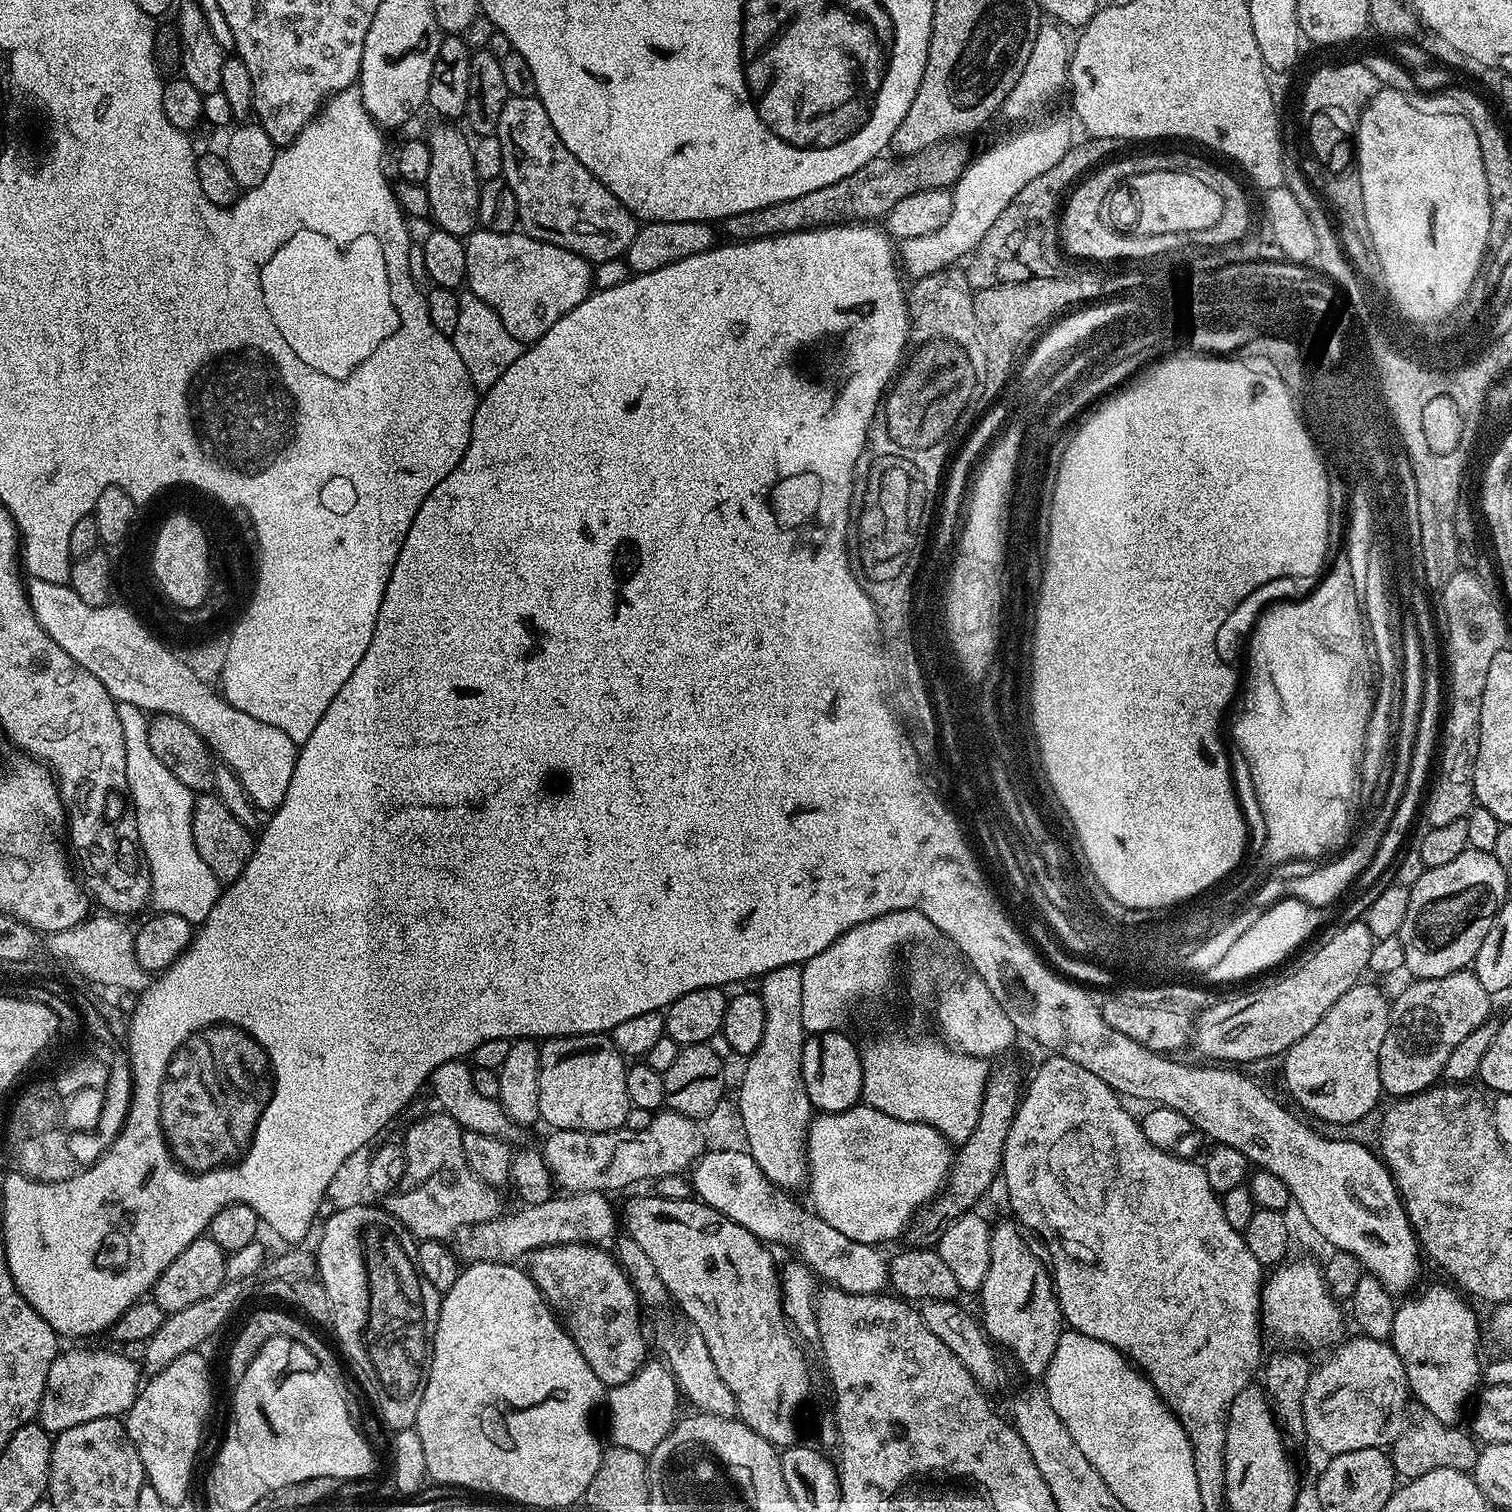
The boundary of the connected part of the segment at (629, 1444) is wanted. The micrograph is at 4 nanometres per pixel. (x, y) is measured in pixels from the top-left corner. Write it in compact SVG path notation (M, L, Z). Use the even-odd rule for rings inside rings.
M645 1363L644 1367L634 1374L634 1378L611 1385L607 1389L608 1428L612 1431L611 1443L617 1448L651 1454L658 1446L658 1442L662 1442L662 1438L670 1435L678 1423L676 1378L663 1363L652 1363Z

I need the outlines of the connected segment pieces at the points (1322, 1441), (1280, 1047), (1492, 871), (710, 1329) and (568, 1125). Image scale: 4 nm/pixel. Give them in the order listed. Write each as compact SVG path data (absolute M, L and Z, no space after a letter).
M1356 1334L1353 1340L1345 1339L1332 1354L1329 1360L1315 1365L1310 1382L1306 1386L1306 1398L1302 1398L1305 1437L1309 1441L1312 1439L1322 1451L1328 1452L1327 1454L1367 1448L1387 1449L1406 1427L1404 1396L1407 1397L1409 1391L1402 1358L1398 1358L1389 1341L1371 1340L1363 1334Z
M1363 919L1340 928L1301 968L1281 978L1277 984L1256 988L1245 996L1233 1000L1220 1000L1212 1004L1194 1020L1194 1040L1200 1043L1200 1052L1212 1062L1231 1062L1236 1066L1251 1060L1264 1060L1267 1056L1279 1057L1298 1042L1368 972L1370 950L1374 937Z
M1467 848L1458 854L1458 858L1446 862L1446 866L1425 868L1422 878L1412 884L1408 893L1410 906L1406 906L1406 918L1399 934L1402 950L1406 950L1404 966L1407 975L1412 975L1412 978L1429 980L1465 971L1475 961L1478 946L1482 946L1486 934L1490 934L1490 926L1494 926L1498 910L1509 899L1510 885L1495 854Z
M636 1194L625 1202L623 1208L621 1206L620 1218L625 1233L634 1238L634 1242L638 1242L638 1246L642 1246L642 1250L646 1250L646 1255L650 1258L654 1270L658 1270L658 1278L662 1278L669 1297L680 1303L680 1308L684 1311L681 1312L683 1319L687 1320L689 1324L693 1324L702 1334L702 1338L706 1342L706 1350L710 1350L710 1358L714 1358L714 1366L718 1366L718 1374L722 1374L722 1382L726 1382L726 1386L730 1386L730 1394L734 1394L736 1416L743 1420L746 1426L750 1426L750 1430L754 1430L771 1444L791 1446L797 1443L796 1419L800 1416L800 1407L803 1406L804 1399L807 1398L812 1384L808 1381L808 1360L800 1353L799 1346L801 1347L801 1345L798 1343L797 1337L790 1331L788 1321L784 1319L784 1307L780 1297L780 1272L778 1271L778 1264L776 1268L771 1254L768 1253L769 1245L759 1240L745 1227L739 1226L730 1218L726 1218L720 1211L714 1210L709 1204L702 1203L698 1198L674 1200L655 1194L644 1197Z
M607 1035L554 1036L539 1045L538 1110L549 1129L609 1132L624 1127L629 1110L625 1057Z

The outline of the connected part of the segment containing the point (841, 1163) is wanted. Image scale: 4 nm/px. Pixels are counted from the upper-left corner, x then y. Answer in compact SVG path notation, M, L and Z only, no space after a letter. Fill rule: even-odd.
M861 1102L855 1108L845 1112L822 1112L813 1119L808 1126L808 1183L806 1192L812 1195L811 1207L817 1216L821 1216L834 1230L846 1234L849 1238L854 1238L857 1242L884 1246L887 1240L892 1240L895 1236L903 1237L906 1229L917 1219L921 1208L936 1199L945 1187L948 1174L952 1170L954 1159L954 1148L947 1136L944 1136L934 1126L929 1124L915 1124L914 1122L902 1122L898 1118L890 1118L890 1114L882 1114L882 1110L874 1110L867 1104Z

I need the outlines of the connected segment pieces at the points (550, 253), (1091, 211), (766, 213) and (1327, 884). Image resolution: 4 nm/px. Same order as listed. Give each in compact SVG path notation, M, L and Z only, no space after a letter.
M473 230L464 240L467 291L501 316L502 325L521 342L534 342L593 291L593 265L562 246L547 244L523 231Z
M1144 152L1141 156L1128 156L1123 158L1112 158L1101 163L1095 170L1087 173L1069 191L1060 213L1060 223L1058 225L1058 240L1064 252L1078 254L1081 262L1095 262L1100 260L1100 250L1096 242L1096 228L1100 228L1106 223L1102 213L1106 208L1106 201L1113 188L1121 180L1129 180L1138 172L1192 172L1200 170L1204 160L1200 156L1191 156L1188 152Z
M953 138L916 156L893 158L881 154L866 162L862 170L854 170L854 174L842 178L842 182L830 182L830 186L810 190L810 194L802 194L799 198L786 198L786 202L774 202L758 210L746 210L746 214L728 216L722 221L722 232L724 228L729 241L739 242L761 240L763 236L781 236L784 232L879 221L879 216L880 219L887 217L888 211L910 194L925 192L927 188L951 189L970 163L968 148L964 144L967 143L963 139Z
M1411 631L1408 632L1399 633L1398 636L1398 652L1402 657L1403 695L1398 707L1398 727L1394 732L1394 755L1390 760L1390 775L1387 777L1386 787L1383 789L1383 792L1385 791L1384 801L1381 802L1376 817L1369 822L1368 829L1357 838L1356 844L1354 840L1335 858L1324 862L1329 862L1329 864L1321 863L1316 866L1321 866L1321 868L1316 868L1313 872L1306 873L1305 876L1288 876L1285 880L1266 881L1257 892L1251 893L1253 909L1265 910L1282 900L1296 899L1308 903L1316 909L1324 910L1327 904L1334 903L1348 887L1351 889L1355 885L1356 879L1362 874L1362 870L1366 870L1366 866L1370 866L1370 858L1374 858L1374 850L1378 850L1378 842L1382 842L1382 838L1386 834L1386 826L1390 822L1390 818L1394 818L1394 810L1398 810L1398 802L1402 798L1410 774L1412 751L1416 745L1416 717L1420 710L1420 695L1424 689L1424 659L1422 650L1416 646L1415 635Z

